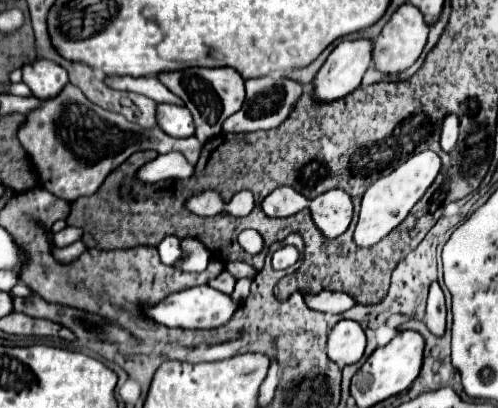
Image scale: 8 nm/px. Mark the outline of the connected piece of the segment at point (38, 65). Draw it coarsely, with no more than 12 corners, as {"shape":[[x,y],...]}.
{"shape":[[37,58],[23,68],[35,98],[51,98],[69,82],[67,70]]}

